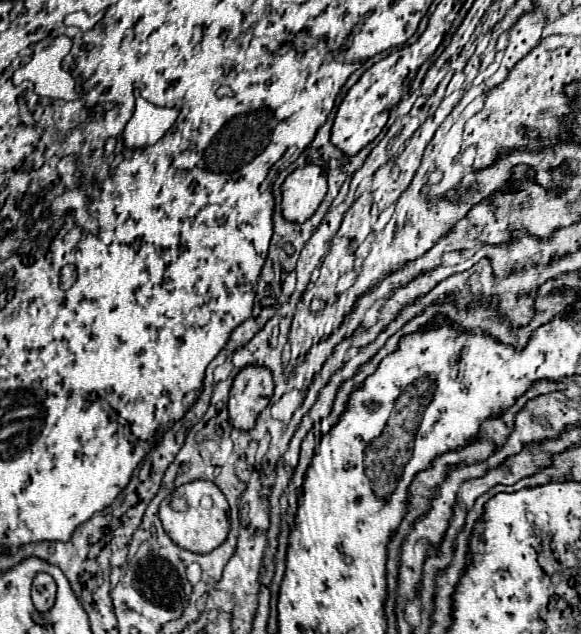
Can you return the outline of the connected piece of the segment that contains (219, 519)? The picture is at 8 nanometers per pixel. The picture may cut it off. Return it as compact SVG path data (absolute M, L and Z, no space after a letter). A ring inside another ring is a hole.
M194 481L194 483L186 483L182 487L176 487L174 493L182 495L188 501L188 511L186 513L176 513L170 507L160 507L160 521L164 531L170 535L170 539L174 543L178 543L180 547L194 551L194 553L208 553L214 547L218 547L226 535L228 535L228 501L224 497L224 493L212 483L212 481ZM208 497L210 505L204 507L202 499Z

